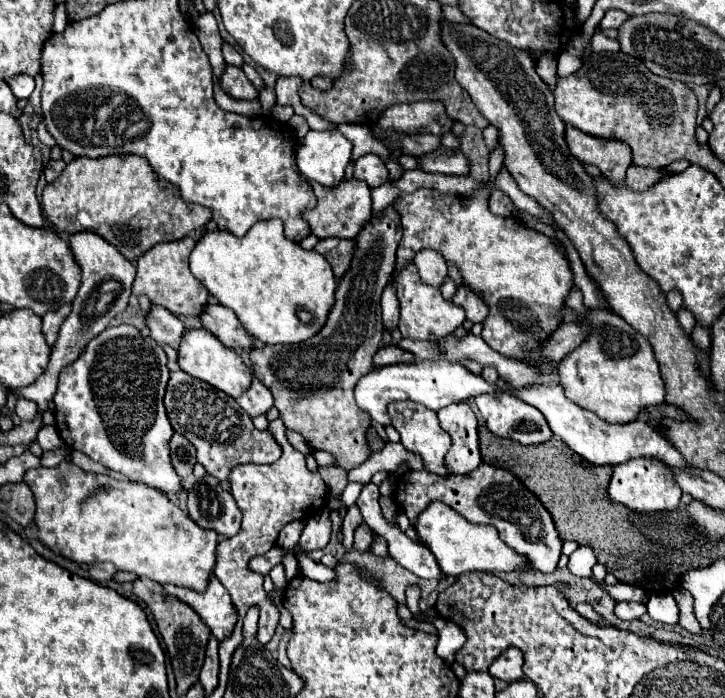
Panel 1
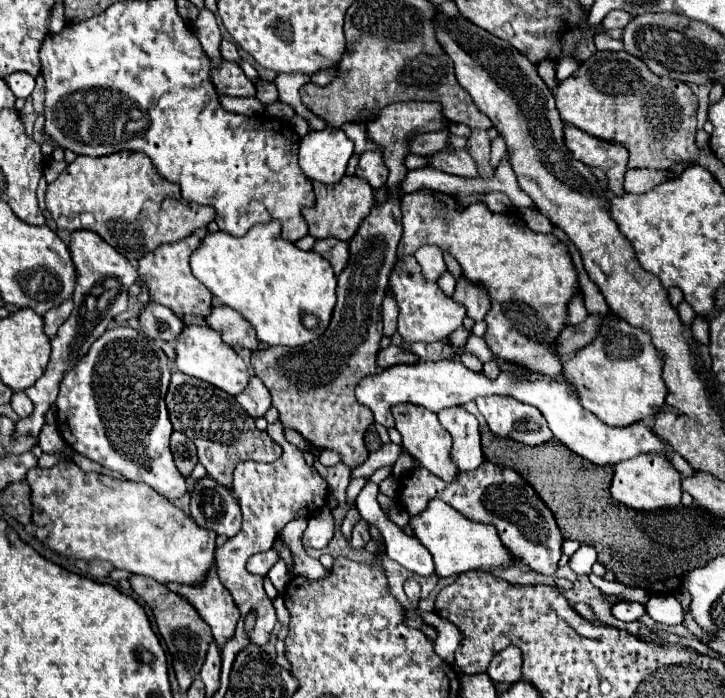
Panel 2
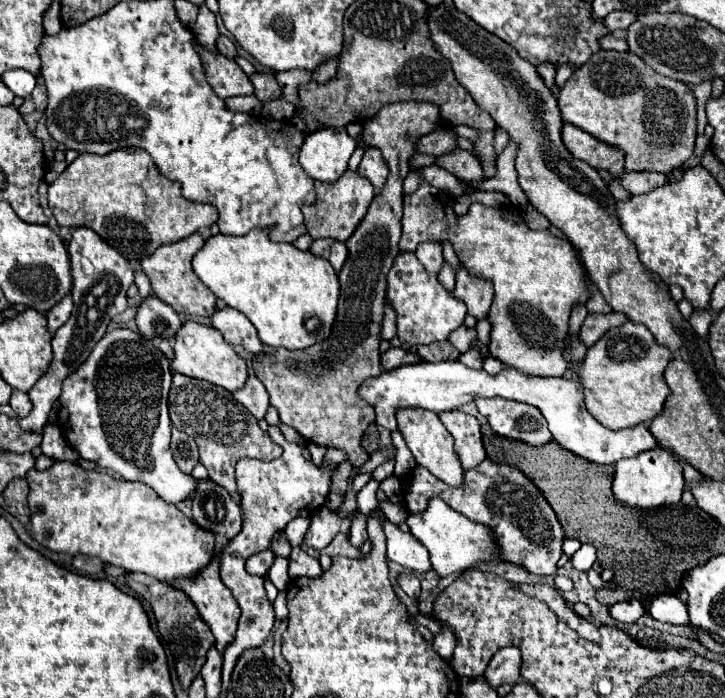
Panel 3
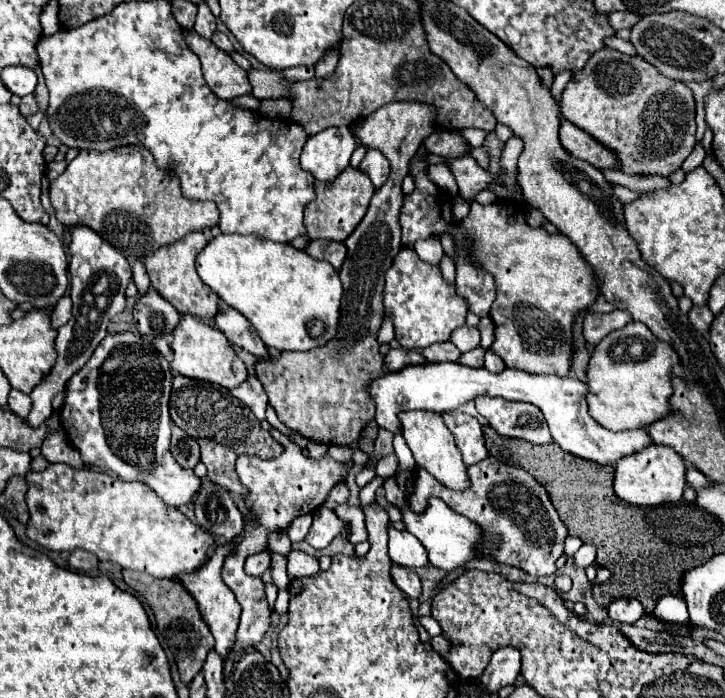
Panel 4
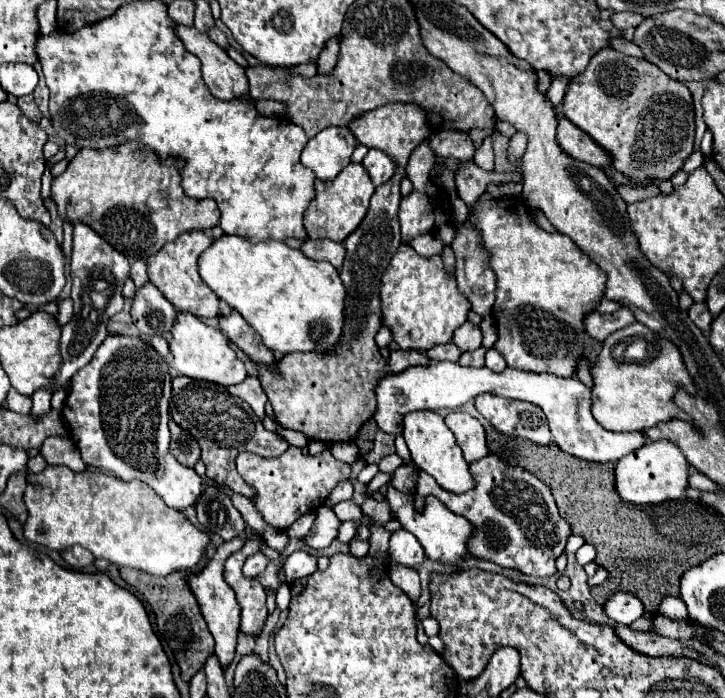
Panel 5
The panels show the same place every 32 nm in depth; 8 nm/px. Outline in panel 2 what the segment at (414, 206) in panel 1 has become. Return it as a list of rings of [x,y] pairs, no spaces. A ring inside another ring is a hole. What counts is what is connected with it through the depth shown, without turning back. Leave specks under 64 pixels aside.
[[[414,192],[414,194],[402,194],[402,226],[404,234],[398,244],[398,256],[414,254],[424,244],[434,244],[440,250],[450,250],[454,258],[460,262],[464,276],[468,280],[484,282],[488,284],[488,292],[492,292],[492,310],[486,316],[488,332],[486,332],[486,344],[492,350],[492,354],[504,362],[516,364],[524,368],[530,374],[540,376],[560,376],[564,362],[556,354],[556,342],[562,330],[566,328],[566,316],[568,316],[568,304],[576,294],[582,294],[578,284],[578,272],[572,262],[572,256],[568,252],[568,246],[560,242],[554,234],[542,234],[532,232],[518,210],[508,212],[490,212],[486,204],[474,202],[466,210],[456,210],[454,198],[436,198],[434,192]]]

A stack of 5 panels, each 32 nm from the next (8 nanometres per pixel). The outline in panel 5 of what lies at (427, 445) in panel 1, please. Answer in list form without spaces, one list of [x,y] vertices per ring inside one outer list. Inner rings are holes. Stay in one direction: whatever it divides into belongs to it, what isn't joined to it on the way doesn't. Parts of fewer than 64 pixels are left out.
[[[410,412],[408,416],[404,416],[404,430],[402,436],[406,438],[406,444],[410,448],[412,460],[416,462],[416,466],[424,472],[428,472],[444,490],[454,492],[454,494],[462,494],[468,492],[476,486],[476,482],[472,480],[468,462],[464,460],[460,446],[456,444],[454,434],[448,430],[448,426],[444,424],[444,418],[436,412]]]

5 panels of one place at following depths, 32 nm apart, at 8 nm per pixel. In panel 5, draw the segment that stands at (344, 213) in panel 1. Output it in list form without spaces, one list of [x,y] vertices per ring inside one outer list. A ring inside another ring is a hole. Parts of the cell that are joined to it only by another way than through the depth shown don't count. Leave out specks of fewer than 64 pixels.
[[[348,164],[348,168],[344,168],[340,176],[336,176],[334,180],[330,182],[316,180],[314,192],[316,198],[310,202],[310,206],[304,212],[304,228],[308,236],[328,238],[332,242],[344,242],[364,220],[370,206],[370,198],[374,194],[374,184],[362,164]]]

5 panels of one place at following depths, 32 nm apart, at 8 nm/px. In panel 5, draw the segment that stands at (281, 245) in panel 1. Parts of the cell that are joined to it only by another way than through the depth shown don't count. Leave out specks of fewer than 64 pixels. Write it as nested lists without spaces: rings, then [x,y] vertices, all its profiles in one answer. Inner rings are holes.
[[[222,236],[200,256],[200,276],[214,290],[218,298],[228,302],[240,316],[262,336],[266,348],[292,354],[292,352],[318,352],[330,354],[338,344],[346,320],[344,298],[346,288],[338,276],[338,270],[328,262],[314,262],[306,258],[300,250],[286,246],[284,242],[266,240],[260,244],[250,244],[238,236]]]

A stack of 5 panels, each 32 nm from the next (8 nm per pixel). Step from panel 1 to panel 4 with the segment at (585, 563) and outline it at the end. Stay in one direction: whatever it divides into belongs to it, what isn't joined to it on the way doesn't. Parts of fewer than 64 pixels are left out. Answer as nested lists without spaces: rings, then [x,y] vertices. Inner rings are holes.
[[[582,544],[582,548],[574,554],[576,566],[582,566],[582,568],[594,564],[594,560],[596,560],[596,548],[592,544]]]

